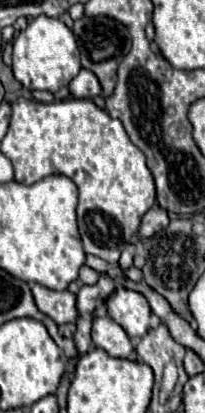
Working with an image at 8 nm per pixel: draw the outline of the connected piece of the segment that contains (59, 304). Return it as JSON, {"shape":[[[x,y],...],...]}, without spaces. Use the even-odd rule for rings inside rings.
{"shape":[[[33,284],[33,298],[37,308],[47,314],[49,318],[53,318],[57,324],[65,324],[65,322],[75,322],[77,318],[77,306],[75,306],[75,294],[63,290],[49,290],[41,284]]]}

